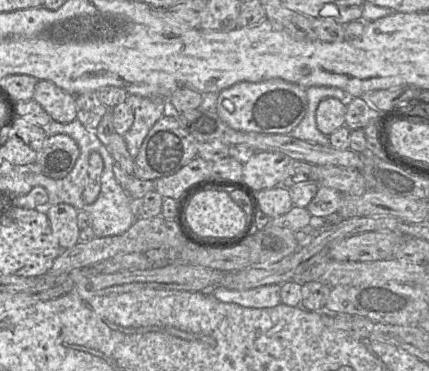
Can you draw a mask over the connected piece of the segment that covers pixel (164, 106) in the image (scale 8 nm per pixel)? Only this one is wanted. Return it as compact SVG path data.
M130 95L125 102L134 112L134 122L124 136L130 155L134 158L152 126L163 116L175 115L169 99Z

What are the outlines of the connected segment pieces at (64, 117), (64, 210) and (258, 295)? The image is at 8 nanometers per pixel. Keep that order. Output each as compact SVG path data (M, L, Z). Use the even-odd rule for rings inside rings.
M38 81L33 100L39 103L53 121L69 123L77 118L75 96L50 81Z
M63 203L50 206L46 212L53 234L62 249L73 247L81 241L78 212L72 205Z
M264 285L245 290L216 287L210 293L221 302L247 308L271 308L281 304L280 285Z

